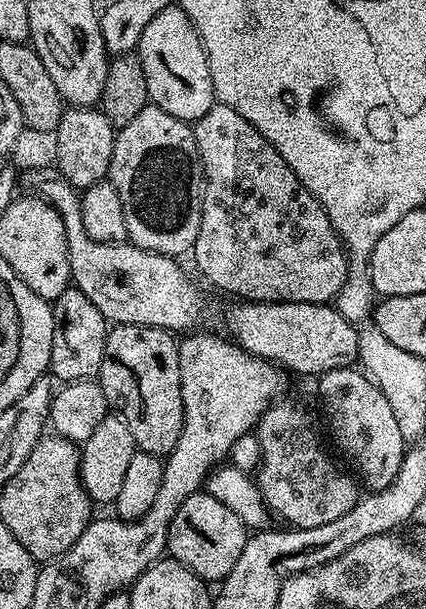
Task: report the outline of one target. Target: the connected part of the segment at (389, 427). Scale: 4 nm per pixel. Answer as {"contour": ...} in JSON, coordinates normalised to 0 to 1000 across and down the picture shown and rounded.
{"contour":[[[826,601],[763,611],[749,619],[746,631],[751,631],[751,657],[761,662],[763,680],[770,681],[770,703],[779,708],[791,732],[836,760],[840,773],[854,775],[852,800],[892,808],[906,798],[915,798],[948,757],[953,724],[934,706],[934,693],[925,693],[925,680],[915,680],[897,640],[887,640],[887,634],[873,629],[852,609]]]}

